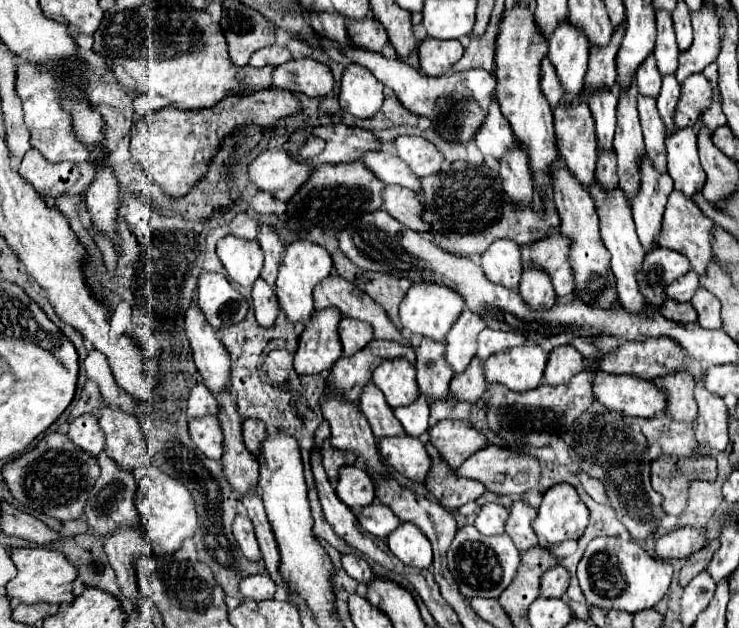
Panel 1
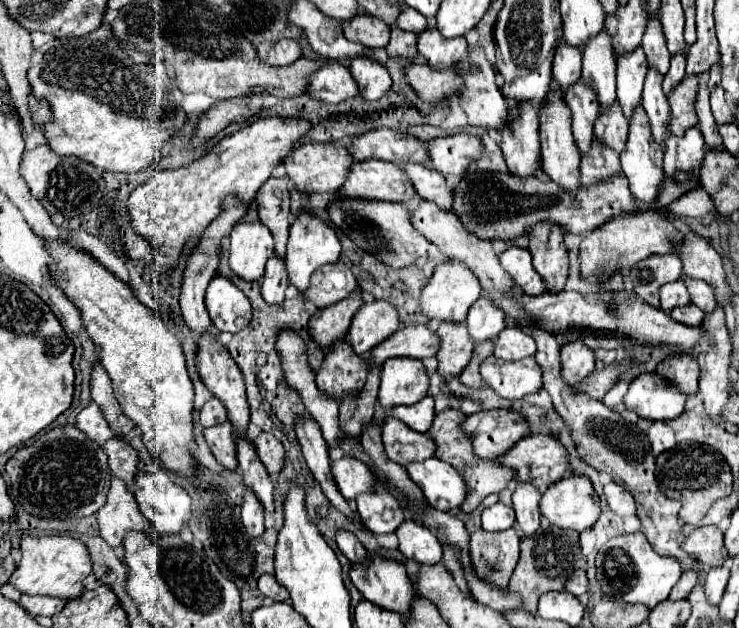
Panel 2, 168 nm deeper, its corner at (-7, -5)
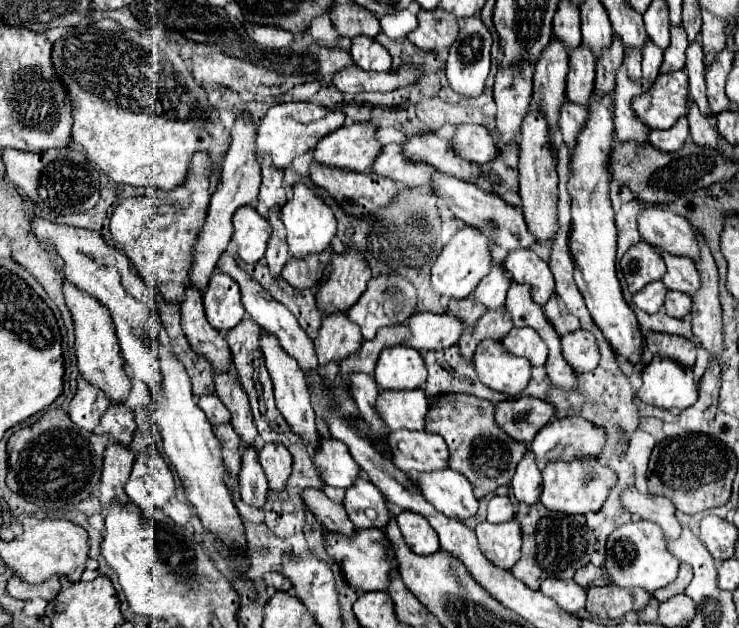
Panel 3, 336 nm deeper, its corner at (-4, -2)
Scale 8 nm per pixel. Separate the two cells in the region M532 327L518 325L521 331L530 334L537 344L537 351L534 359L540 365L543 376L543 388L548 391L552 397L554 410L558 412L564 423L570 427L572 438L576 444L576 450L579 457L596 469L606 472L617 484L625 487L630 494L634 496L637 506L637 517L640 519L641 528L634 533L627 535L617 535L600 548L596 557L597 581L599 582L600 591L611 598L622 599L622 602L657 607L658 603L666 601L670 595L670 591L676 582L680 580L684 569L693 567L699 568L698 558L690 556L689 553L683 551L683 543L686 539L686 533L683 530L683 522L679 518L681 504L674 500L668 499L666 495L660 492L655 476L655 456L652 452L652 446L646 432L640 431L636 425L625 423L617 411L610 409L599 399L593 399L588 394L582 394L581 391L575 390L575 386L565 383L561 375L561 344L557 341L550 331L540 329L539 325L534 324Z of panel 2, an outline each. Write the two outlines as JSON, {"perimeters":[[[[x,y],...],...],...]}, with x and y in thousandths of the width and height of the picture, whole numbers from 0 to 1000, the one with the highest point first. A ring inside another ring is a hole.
{"perimeters":[[[[708,516],[701,518],[705,527],[717,532],[727,548],[723,572],[733,591],[735,618],[747,632],[750,653],[771,680],[783,728],[801,744],[820,752],[831,768],[840,771],[858,790],[862,823],[867,833],[865,844],[874,852],[884,877],[893,885],[917,892],[926,906],[947,906],[945,889],[924,877],[928,849],[923,846],[926,834],[919,825],[922,803],[912,795],[904,795],[893,783],[886,758],[886,726],[874,688],[866,686],[861,677],[846,674],[835,654],[817,645],[813,637],[788,627],[786,623],[778,621],[778,615],[766,611],[759,597],[759,548],[744,527],[731,524],[725,516],[721,519],[723,524]]],[[[867,846],[835,852],[812,873],[805,895],[808,925],[812,941],[827,952],[842,954],[842,959],[889,967],[901,957],[915,927],[920,924],[926,908],[917,892],[893,885],[882,876],[874,852]]]]}

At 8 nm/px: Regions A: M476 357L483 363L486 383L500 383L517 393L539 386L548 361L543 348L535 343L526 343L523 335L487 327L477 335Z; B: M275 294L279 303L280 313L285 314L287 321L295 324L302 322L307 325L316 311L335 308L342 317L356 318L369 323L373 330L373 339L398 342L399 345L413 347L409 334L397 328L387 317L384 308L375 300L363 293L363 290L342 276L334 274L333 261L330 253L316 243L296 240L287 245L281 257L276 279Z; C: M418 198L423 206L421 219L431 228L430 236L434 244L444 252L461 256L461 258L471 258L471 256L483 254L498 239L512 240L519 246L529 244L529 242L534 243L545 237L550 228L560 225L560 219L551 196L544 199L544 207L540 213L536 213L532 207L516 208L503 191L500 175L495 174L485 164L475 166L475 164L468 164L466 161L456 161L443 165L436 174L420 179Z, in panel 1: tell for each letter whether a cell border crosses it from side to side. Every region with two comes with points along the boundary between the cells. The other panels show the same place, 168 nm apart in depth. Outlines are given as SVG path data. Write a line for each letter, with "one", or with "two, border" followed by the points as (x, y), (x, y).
A: two, border (526, 343), (499, 350), (482, 362)
B: two, border (333, 274), (325, 277), (312, 290), (315, 311)
C: one

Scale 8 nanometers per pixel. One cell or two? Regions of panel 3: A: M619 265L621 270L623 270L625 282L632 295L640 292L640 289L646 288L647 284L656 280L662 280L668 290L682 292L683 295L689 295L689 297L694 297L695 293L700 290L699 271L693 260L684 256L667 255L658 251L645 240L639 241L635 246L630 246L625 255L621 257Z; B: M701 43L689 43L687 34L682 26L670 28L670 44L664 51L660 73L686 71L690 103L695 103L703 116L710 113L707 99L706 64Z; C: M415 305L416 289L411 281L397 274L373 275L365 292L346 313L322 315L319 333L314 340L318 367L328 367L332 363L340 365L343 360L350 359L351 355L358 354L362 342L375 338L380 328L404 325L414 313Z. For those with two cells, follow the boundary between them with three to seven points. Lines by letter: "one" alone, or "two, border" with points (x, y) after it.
A: two, border (660, 252), (666, 270), (662, 279)
B: two, border (689, 43), (685, 51), (684, 69)
C: two, border (346, 313), (346, 316), (359, 329), (364, 340)

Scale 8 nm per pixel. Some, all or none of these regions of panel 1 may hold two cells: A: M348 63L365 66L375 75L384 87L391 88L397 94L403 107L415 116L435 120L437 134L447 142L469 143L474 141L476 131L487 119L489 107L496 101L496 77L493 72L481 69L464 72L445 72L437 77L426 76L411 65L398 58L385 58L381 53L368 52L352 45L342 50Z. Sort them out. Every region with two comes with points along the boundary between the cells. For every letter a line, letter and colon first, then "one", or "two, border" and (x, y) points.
A: one

